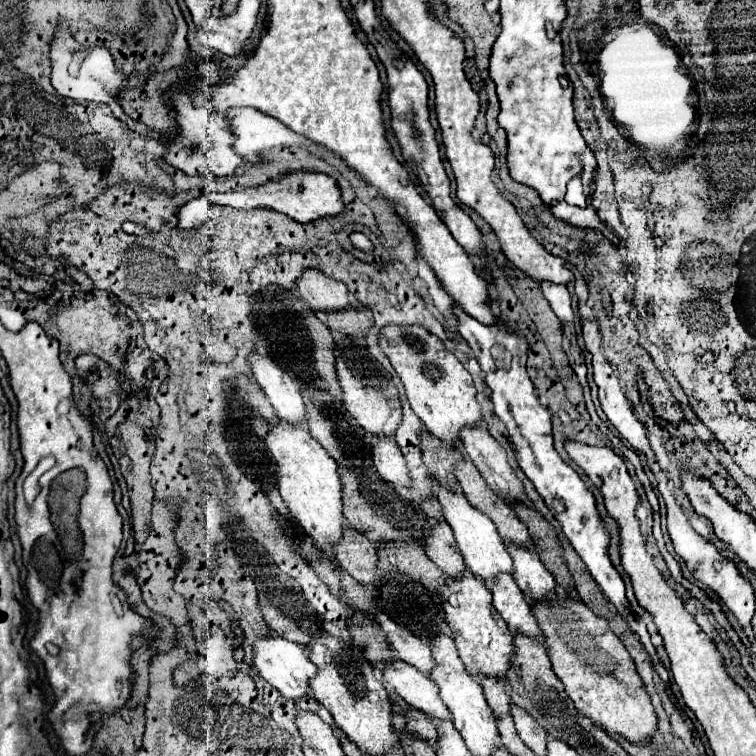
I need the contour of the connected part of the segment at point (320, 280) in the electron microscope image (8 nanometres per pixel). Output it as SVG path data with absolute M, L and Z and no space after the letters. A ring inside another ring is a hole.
M304 271L302 279L298 281L298 291L302 301L306 301L312 311L320 313L322 317L328 311L340 311L350 305L348 287L340 281L328 279L320 271Z

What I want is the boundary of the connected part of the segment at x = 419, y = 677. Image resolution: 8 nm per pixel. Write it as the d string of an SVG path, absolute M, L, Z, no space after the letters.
M394 661L384 669L382 679L390 683L396 693L414 709L426 713L432 719L450 719L450 711L440 699L436 683L428 675L416 671L416 667L404 661Z

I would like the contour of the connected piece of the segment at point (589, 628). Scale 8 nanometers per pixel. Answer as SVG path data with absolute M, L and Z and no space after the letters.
M552 595L548 603L536 603L534 615L546 633L546 651L552 667L576 709L608 735L624 737L634 745L652 743L652 735L658 729L658 715L632 657L622 641L608 629L606 621L594 615L582 601L570 597L560 599L558 595Z

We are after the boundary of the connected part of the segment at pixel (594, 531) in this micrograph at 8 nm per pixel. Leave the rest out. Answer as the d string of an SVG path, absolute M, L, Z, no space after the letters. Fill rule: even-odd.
M458 307L454 309L454 313L458 317L460 335L468 341L474 357L478 359L482 371L486 373L486 385L492 389L494 413L498 415L498 419L506 425L508 433L510 433L510 441L514 445L518 465L522 467L526 477L534 483L536 491L544 497L544 501L548 503L550 509L552 509L554 499L560 499L564 503L566 511L556 513L556 519L560 521L562 531L566 533L566 537L570 539L576 553L586 563L590 575L600 585L600 589L604 591L608 601L614 603L618 613L628 613L624 581L622 581L620 573L614 569L614 565L610 563L610 557L606 553L610 537L598 517L594 495L586 489L580 475L572 467L568 467L552 447L550 413L548 413L548 409L544 409L540 405L538 397L534 395L534 385L526 373L526 351L528 351L526 339L516 333L510 333L500 321L492 327L486 327L482 323L478 323L476 319L472 319L470 315L462 313L462 309L458 309Z

